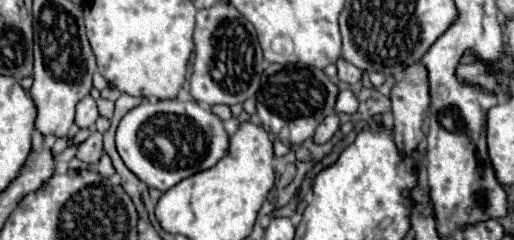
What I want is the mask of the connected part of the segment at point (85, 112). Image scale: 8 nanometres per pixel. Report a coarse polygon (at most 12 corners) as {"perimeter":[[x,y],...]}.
{"perimeter":[[91,96],[77,104],[77,128],[93,128],[99,112]]}

